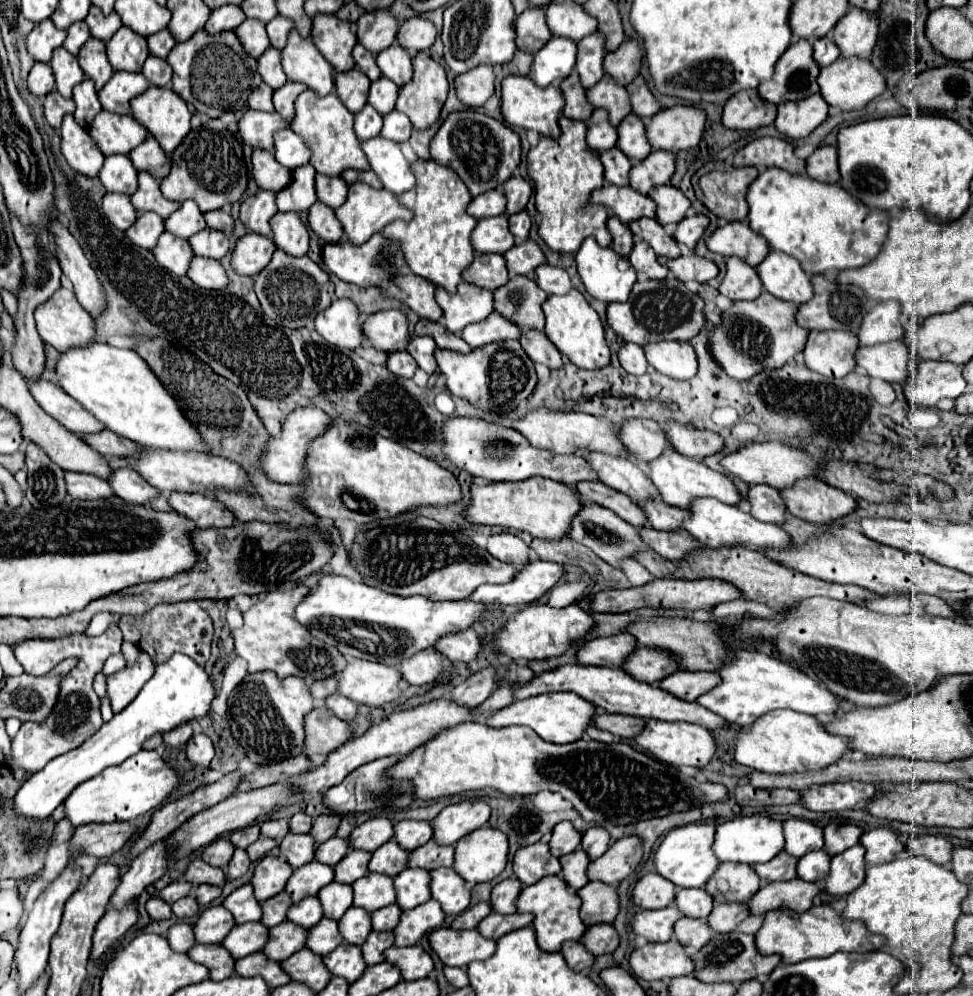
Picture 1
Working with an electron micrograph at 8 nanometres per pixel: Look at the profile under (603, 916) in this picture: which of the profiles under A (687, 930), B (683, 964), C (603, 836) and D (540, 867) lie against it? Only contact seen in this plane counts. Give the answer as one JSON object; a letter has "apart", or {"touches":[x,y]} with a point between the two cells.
{"A":"apart","B":"apart","C":"apart","D":"apart"}

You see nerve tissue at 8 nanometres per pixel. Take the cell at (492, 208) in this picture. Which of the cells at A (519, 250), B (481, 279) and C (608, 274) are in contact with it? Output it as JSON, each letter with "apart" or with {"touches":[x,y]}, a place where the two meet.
{"A":"apart","B":"apart","C":"apart"}

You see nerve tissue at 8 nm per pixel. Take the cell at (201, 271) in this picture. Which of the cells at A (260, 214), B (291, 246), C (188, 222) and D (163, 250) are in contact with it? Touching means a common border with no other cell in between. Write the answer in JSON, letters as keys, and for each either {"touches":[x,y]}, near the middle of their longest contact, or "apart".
{"A":"apart","B":"apart","C":"apart","D":{"touches":[190,265]}}

